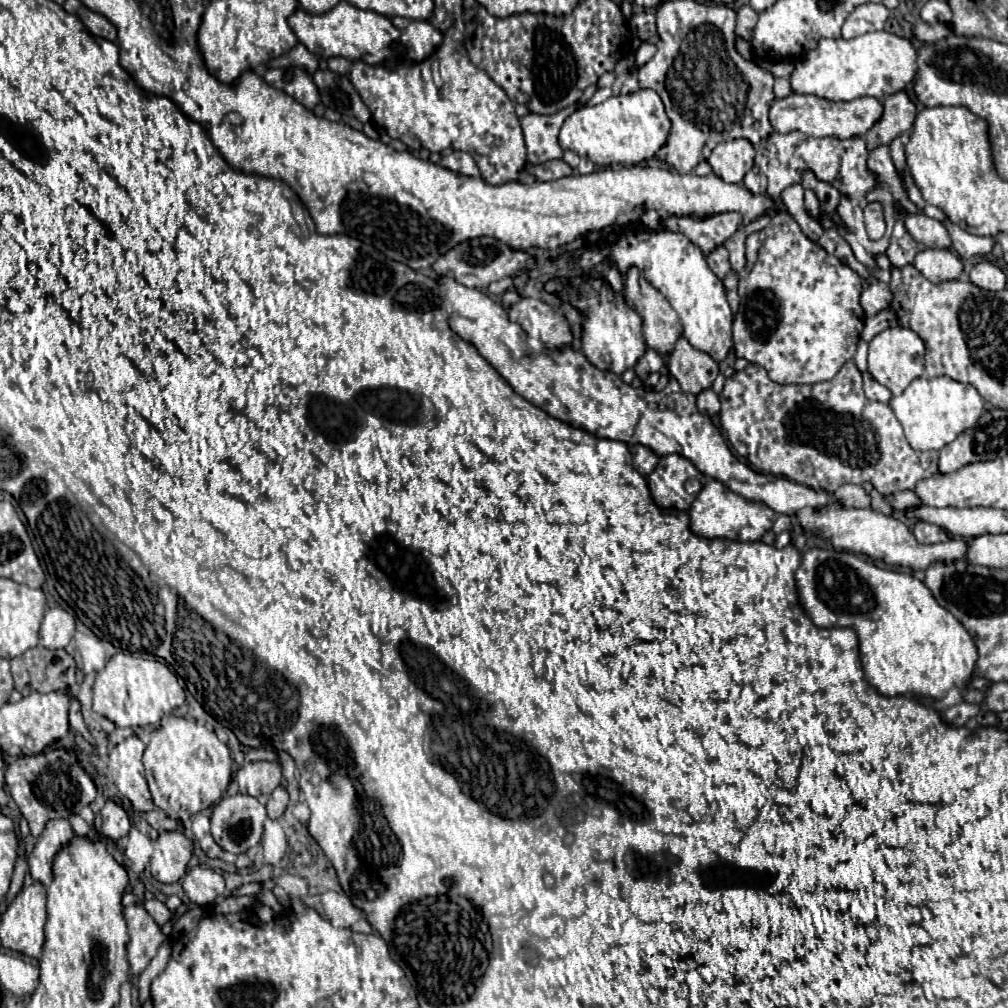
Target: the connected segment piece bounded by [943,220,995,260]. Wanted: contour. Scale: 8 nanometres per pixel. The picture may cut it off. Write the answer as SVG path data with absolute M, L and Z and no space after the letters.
M949 220L943 222L943 226L947 228L951 240L953 240L953 248L955 252L963 258L963 260L969 260L973 256L983 256L983 254L989 254L993 244L995 244L995 238L989 238L989 236L973 236L969 234L967 230L959 228L957 224L951 224Z

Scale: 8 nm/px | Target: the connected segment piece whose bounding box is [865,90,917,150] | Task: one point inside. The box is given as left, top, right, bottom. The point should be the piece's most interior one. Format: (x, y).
(899, 115)

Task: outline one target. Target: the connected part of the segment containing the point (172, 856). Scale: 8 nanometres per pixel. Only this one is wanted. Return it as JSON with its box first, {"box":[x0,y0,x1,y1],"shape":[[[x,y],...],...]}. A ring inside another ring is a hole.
{"box":[151,830,193,882],"shape":[[[173,830],[173,832],[161,832],[159,838],[153,842],[153,846],[155,852],[151,858],[151,876],[159,882],[179,882],[187,872],[187,862],[191,860],[191,850],[193,850],[191,840],[183,832]]]}

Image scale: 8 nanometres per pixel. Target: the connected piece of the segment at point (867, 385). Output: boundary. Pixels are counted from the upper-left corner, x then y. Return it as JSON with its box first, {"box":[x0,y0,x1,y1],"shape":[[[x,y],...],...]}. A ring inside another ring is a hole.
{"box":[863,372,891,404],"shape":[[[863,372],[863,388],[865,388],[865,394],[869,400],[883,402],[883,404],[887,404],[891,400],[891,392],[885,386],[881,386],[869,372]]]}

